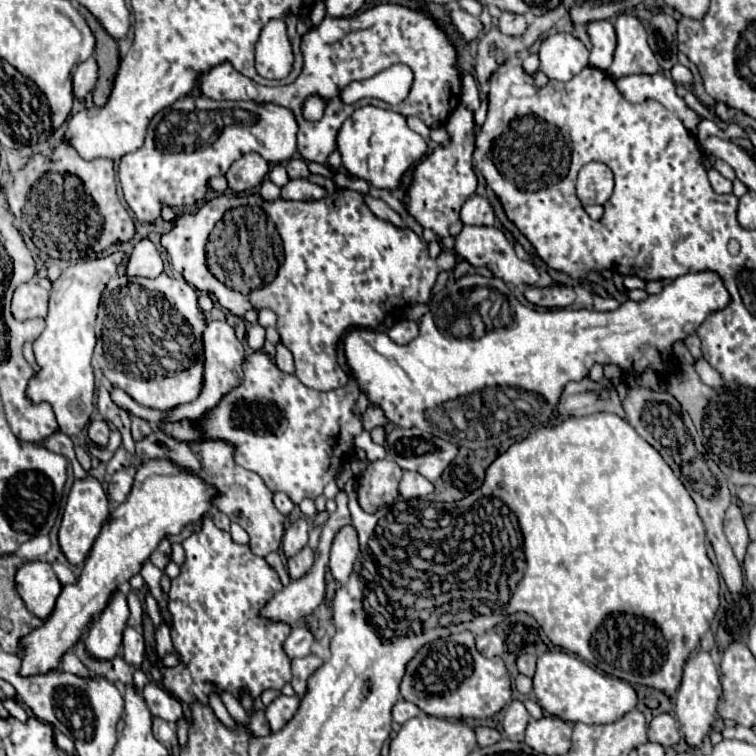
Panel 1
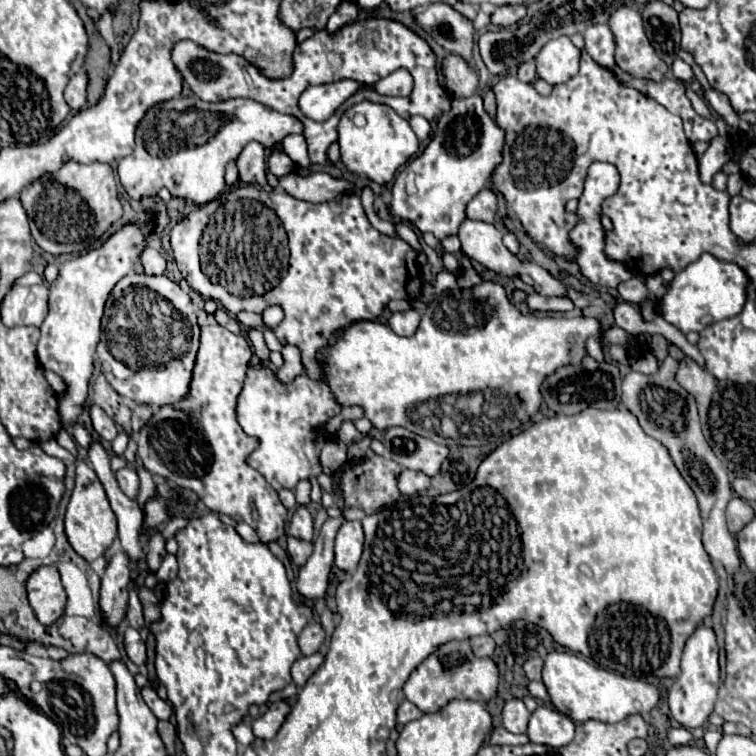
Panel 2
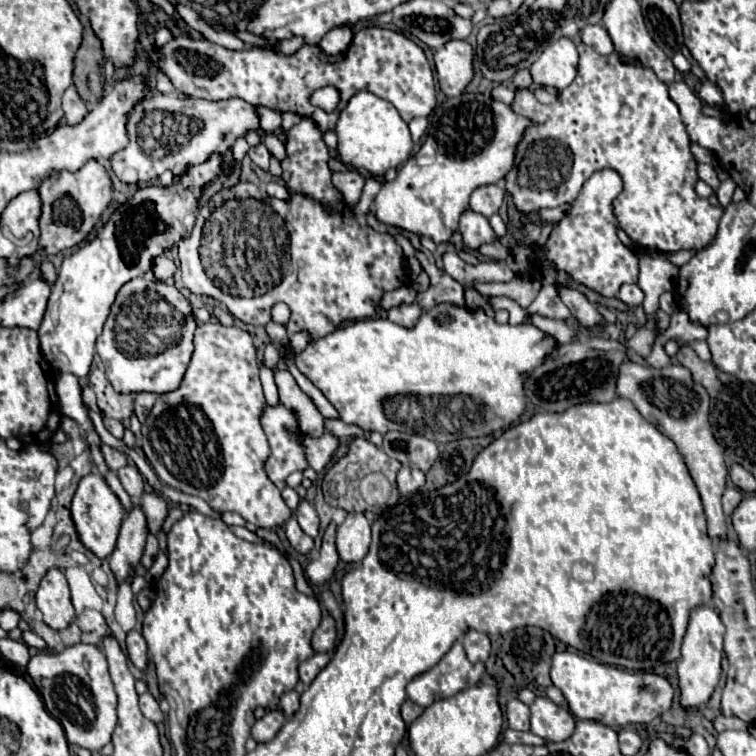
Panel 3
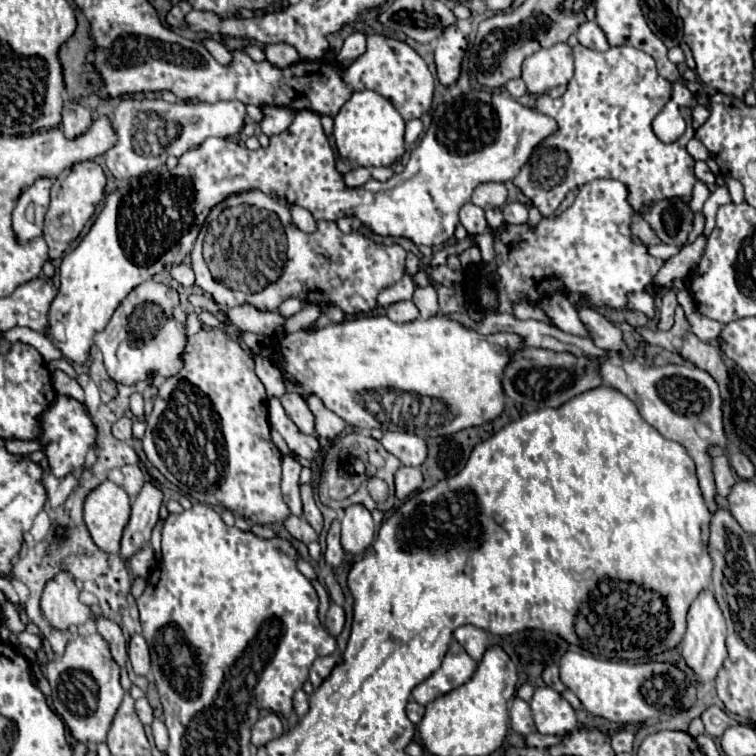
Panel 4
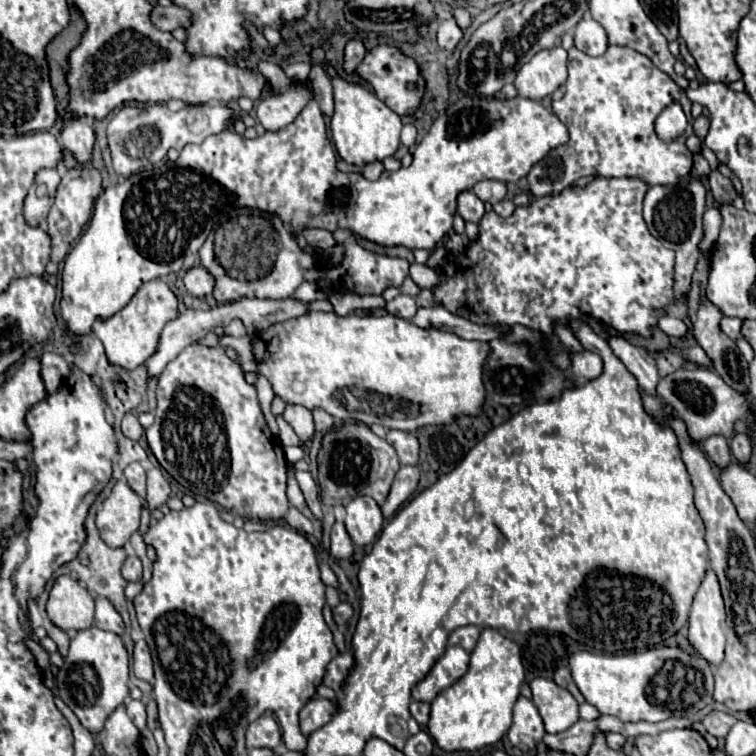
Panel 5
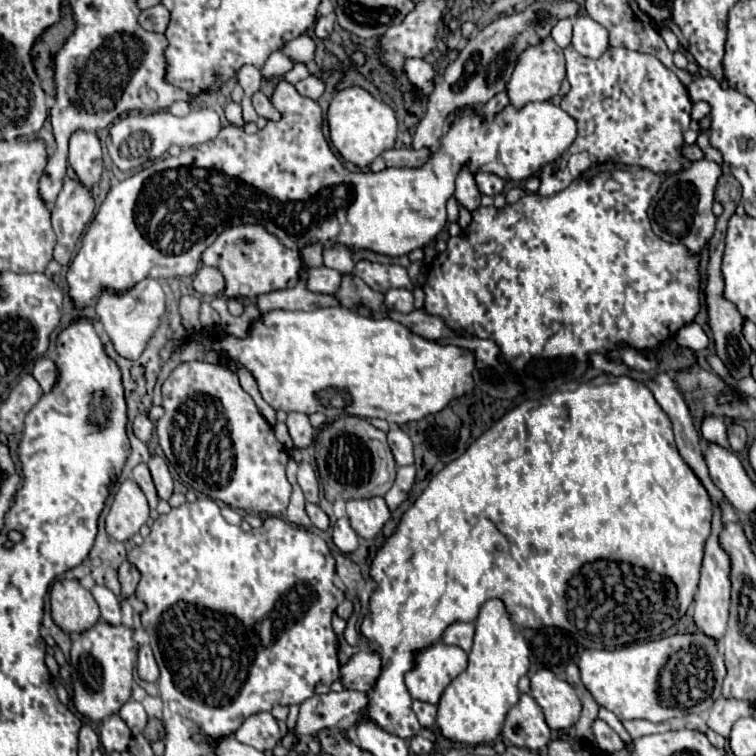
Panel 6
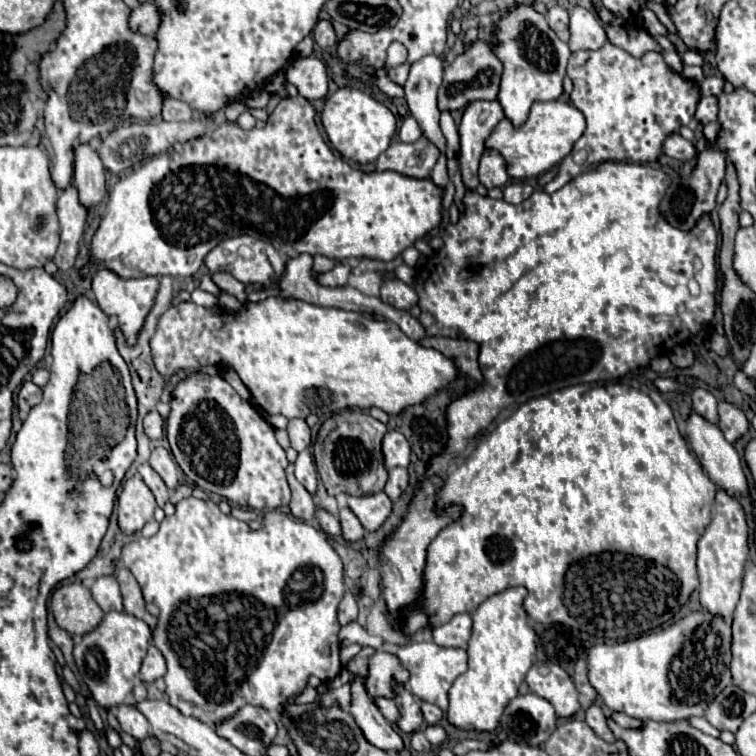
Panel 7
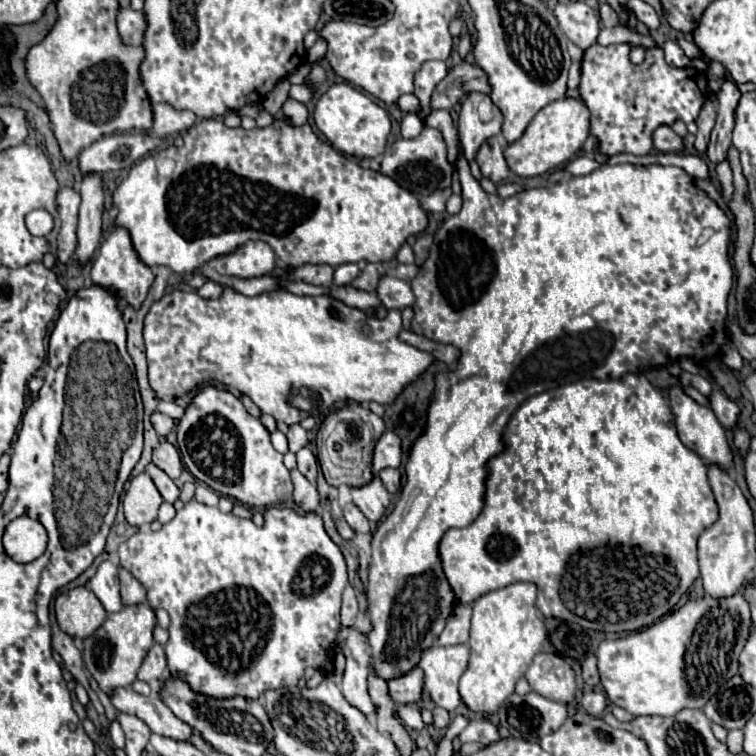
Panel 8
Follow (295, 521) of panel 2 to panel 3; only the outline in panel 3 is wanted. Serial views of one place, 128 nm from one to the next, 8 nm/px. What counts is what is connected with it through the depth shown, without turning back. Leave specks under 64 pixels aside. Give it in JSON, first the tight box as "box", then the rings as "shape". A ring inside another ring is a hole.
{"box":[296,496,320,538],"shape":[[[302,496],[302,500],[300,500],[300,506],[298,506],[298,510],[296,510],[296,518],[298,518],[300,528],[302,528],[308,536],[316,538],[318,528],[320,528],[320,518],[318,518],[318,514],[316,514],[314,504],[310,504],[310,502],[306,500],[306,496]]]}

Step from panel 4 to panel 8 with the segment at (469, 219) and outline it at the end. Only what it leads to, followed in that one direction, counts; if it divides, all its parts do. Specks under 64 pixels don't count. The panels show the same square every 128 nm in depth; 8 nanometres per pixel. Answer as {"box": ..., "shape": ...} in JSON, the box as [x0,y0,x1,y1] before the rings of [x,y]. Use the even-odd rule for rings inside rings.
{"box":[458,92,502,160],"shape":[[[470,92],[460,110],[458,120],[458,136],[464,148],[466,160],[472,160],[480,148],[480,144],[490,138],[492,134],[500,134],[502,128],[502,114],[492,104],[488,94]]]}

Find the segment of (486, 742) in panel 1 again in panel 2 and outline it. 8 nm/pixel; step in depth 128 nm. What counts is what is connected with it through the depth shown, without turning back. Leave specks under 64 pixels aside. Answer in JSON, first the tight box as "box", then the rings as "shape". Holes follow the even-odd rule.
{"box":[490,726,530,746],"shape":[[[498,726],[490,734],[490,742],[492,744],[510,744],[510,746],[514,746],[514,744],[528,744],[530,738],[526,734],[512,734],[512,732],[504,730],[504,726]]]}

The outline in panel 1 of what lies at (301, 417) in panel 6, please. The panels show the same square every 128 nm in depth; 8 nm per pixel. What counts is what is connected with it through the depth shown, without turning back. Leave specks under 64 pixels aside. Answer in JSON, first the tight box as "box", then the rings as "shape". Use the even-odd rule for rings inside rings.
{"box":[276,344,294,374],"shape":[[[278,344],[276,346],[276,366],[282,370],[282,372],[286,372],[286,374],[294,374],[294,358],[292,358],[292,352],[286,348],[286,346],[282,346],[282,344]]]}

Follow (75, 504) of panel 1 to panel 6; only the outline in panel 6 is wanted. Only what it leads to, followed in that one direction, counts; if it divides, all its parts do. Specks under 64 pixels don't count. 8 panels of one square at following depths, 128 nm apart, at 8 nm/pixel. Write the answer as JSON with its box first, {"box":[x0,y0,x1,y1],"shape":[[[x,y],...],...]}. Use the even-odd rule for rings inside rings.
{"box":[106,480,150,540],"shape":[[[124,480],[114,496],[110,514],[106,516],[106,530],[114,540],[130,540],[140,526],[150,518],[150,508],[144,492],[136,482]]]}

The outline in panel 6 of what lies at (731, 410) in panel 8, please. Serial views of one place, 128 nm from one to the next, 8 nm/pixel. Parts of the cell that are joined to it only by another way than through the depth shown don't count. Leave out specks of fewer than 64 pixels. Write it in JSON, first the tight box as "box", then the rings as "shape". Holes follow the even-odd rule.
{"box":[728,424,748,452],"shape":[[[730,424],[730,428],[728,428],[728,442],[730,442],[730,448],[734,450],[734,452],[740,452],[744,446],[746,446],[746,440],[748,440],[748,436],[746,436],[746,430],[744,430],[744,426],[742,424]]]}

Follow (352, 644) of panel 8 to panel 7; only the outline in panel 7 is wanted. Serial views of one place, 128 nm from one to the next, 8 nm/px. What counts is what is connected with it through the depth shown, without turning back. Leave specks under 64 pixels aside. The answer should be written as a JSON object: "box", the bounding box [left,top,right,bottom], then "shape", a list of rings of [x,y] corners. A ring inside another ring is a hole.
{"box":[348,676,404,752],"shape":[[[356,676],[350,682],[350,692],[352,692],[352,700],[350,700],[350,710],[348,712],[356,718],[358,726],[362,728],[364,736],[368,738],[368,742],[372,742],[376,748],[382,748],[382,750],[400,752],[404,748],[404,742],[402,742],[400,734],[380,714],[372,696],[366,692],[366,686],[364,686],[362,678]]]}

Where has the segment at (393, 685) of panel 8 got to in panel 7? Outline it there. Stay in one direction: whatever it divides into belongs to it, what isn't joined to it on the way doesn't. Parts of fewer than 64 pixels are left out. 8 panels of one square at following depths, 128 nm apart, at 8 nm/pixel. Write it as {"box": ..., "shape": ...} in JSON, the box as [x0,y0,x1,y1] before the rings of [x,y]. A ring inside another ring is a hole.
{"box":[366,652,410,698],"shape":[[[376,652],[370,658],[370,676],[366,678],[366,690],[372,698],[396,698],[392,680],[400,686],[406,686],[410,672],[402,666],[398,656],[388,652]]]}

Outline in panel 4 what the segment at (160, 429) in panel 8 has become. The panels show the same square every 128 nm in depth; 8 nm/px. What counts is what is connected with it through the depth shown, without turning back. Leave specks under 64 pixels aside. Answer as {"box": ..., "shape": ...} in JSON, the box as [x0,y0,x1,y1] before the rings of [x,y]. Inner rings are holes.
{"box":[112,416,132,442],"shape":[[[122,416],[120,422],[116,422],[116,424],[112,426],[112,434],[114,434],[118,440],[130,442],[130,440],[132,440],[132,418]]]}

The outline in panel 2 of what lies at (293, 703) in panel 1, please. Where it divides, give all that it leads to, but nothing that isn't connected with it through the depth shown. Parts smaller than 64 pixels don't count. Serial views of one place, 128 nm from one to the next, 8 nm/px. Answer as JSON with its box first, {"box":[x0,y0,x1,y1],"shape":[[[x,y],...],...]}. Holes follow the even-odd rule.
{"box":[252,702,290,738],"shape":[[[274,702],[270,704],[268,712],[258,716],[254,722],[252,722],[252,730],[254,730],[254,736],[256,738],[274,738],[276,732],[280,730],[284,718],[288,716],[290,712],[290,706],[286,702]]]}

